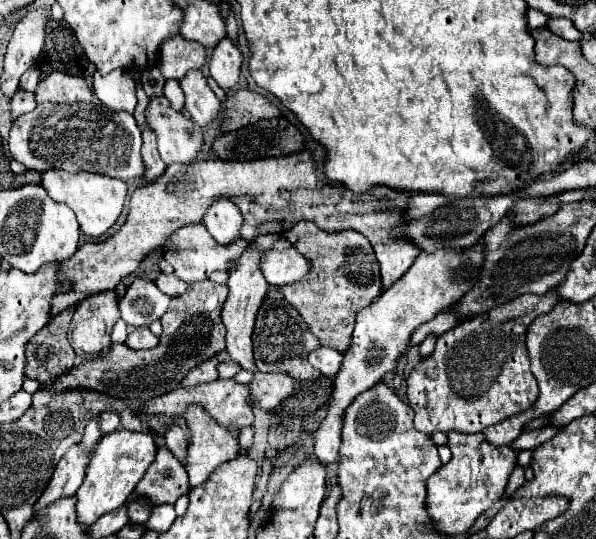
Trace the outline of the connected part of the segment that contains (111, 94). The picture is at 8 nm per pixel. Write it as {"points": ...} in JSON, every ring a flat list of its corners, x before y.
{"points":[[114,69,108,75,94,73,94,93,110,109,128,109,136,107,136,81,128,71]]}

